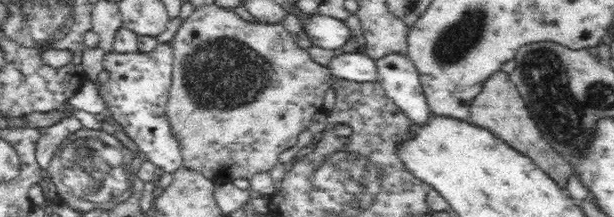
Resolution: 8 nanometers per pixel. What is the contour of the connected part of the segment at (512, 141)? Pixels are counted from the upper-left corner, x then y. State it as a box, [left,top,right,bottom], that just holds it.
[468,70,573,189]

